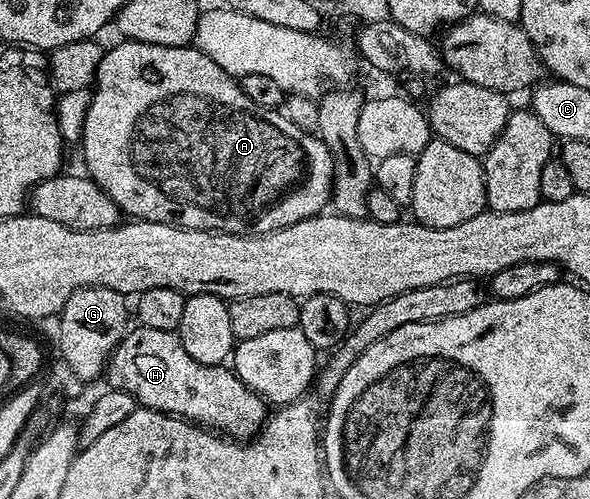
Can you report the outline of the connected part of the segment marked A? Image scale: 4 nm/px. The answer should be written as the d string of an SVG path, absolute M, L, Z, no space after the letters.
M124 40L119 43L105 51L96 71L94 87L91 89L92 101L84 112L84 133L80 136L80 144L84 147L87 175L91 176L98 186L102 186L106 194L114 198L125 217L149 220L155 224L177 224L179 228L233 232L235 236L261 236L267 232L289 228L311 216L321 215L329 207L332 194L332 159L330 150L322 143L319 135L311 131L303 132L290 117L283 116L283 111L263 108L250 102L250 98L246 98L246 94L240 89L239 79L226 74L226 70L222 70L218 62L202 54L195 46L175 48L137 40Z

